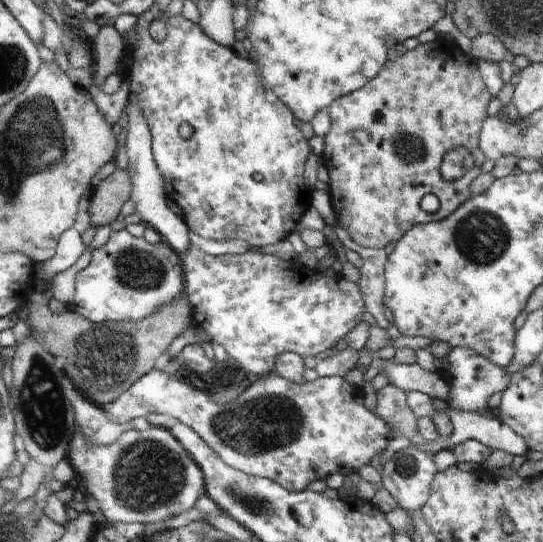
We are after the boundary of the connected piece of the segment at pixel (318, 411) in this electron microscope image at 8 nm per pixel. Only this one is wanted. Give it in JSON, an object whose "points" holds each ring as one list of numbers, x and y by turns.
{"points":[[152,369,142,375,129,389,126,389,116,401,104,408,120,422,148,414,163,413,173,416,183,425,189,426,218,456,232,468,249,475,264,477,277,482,289,491,304,491,314,481,324,481,335,472,348,474,358,471,360,466,372,462,374,456,380,458,391,436,390,427,368,411,364,405,363,387,346,382,343,377,320,377,306,383,295,383,278,374,266,375,242,394,227,404,210,400,210,395,182,380,175,374]]}

